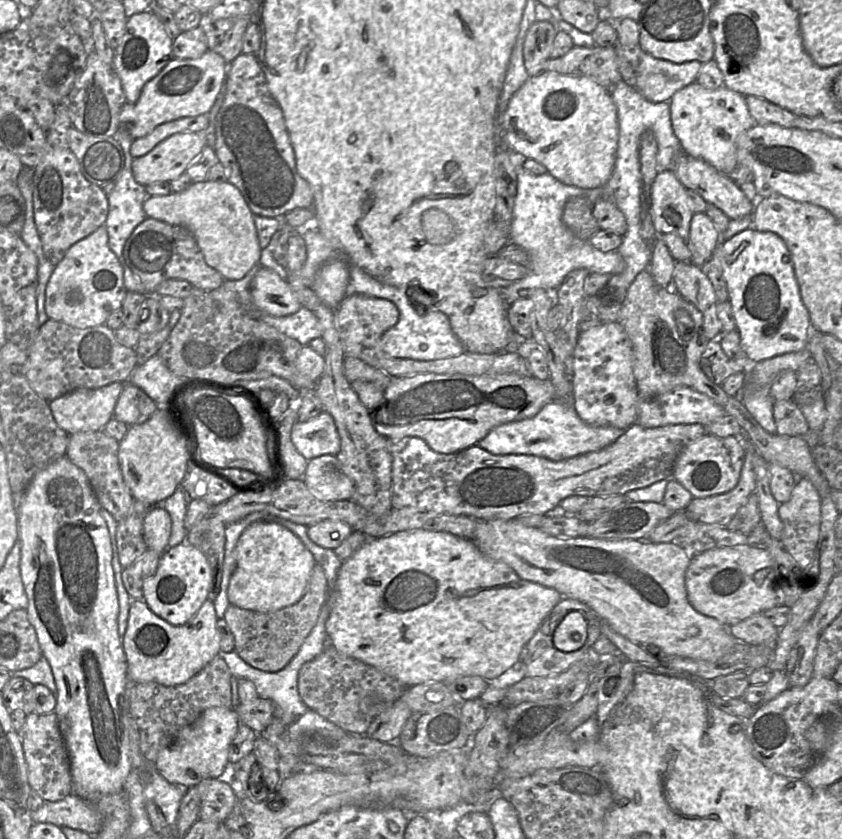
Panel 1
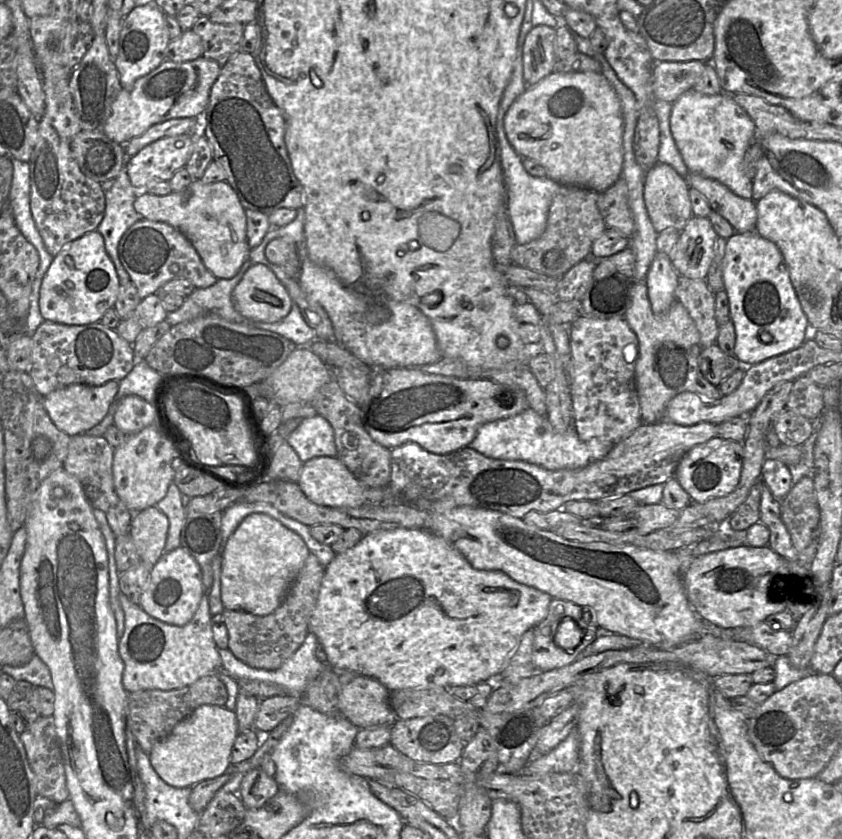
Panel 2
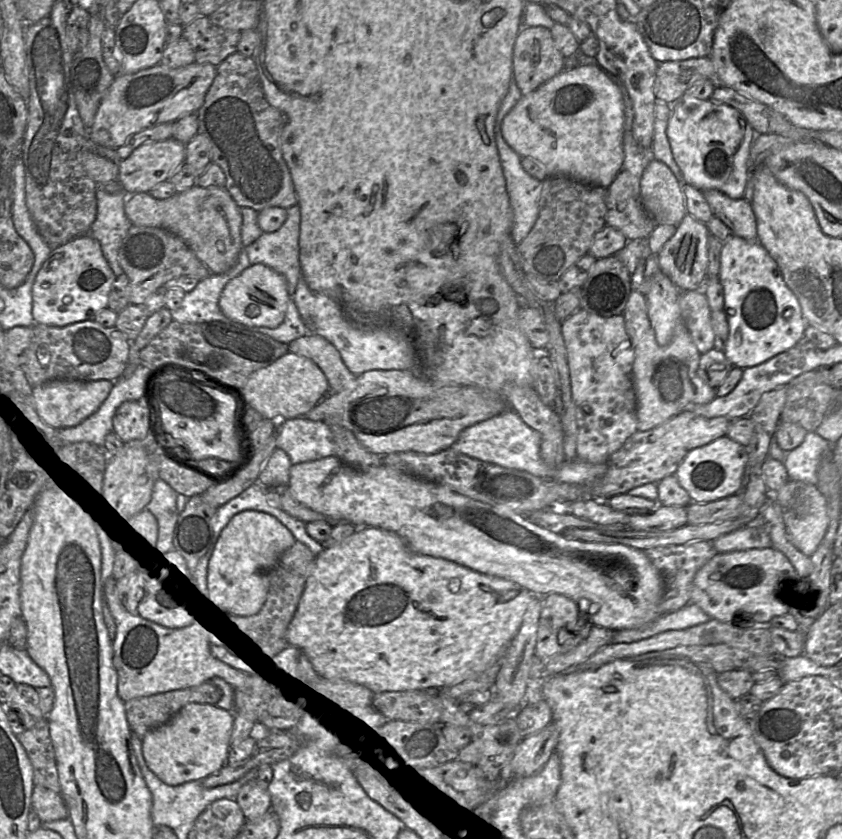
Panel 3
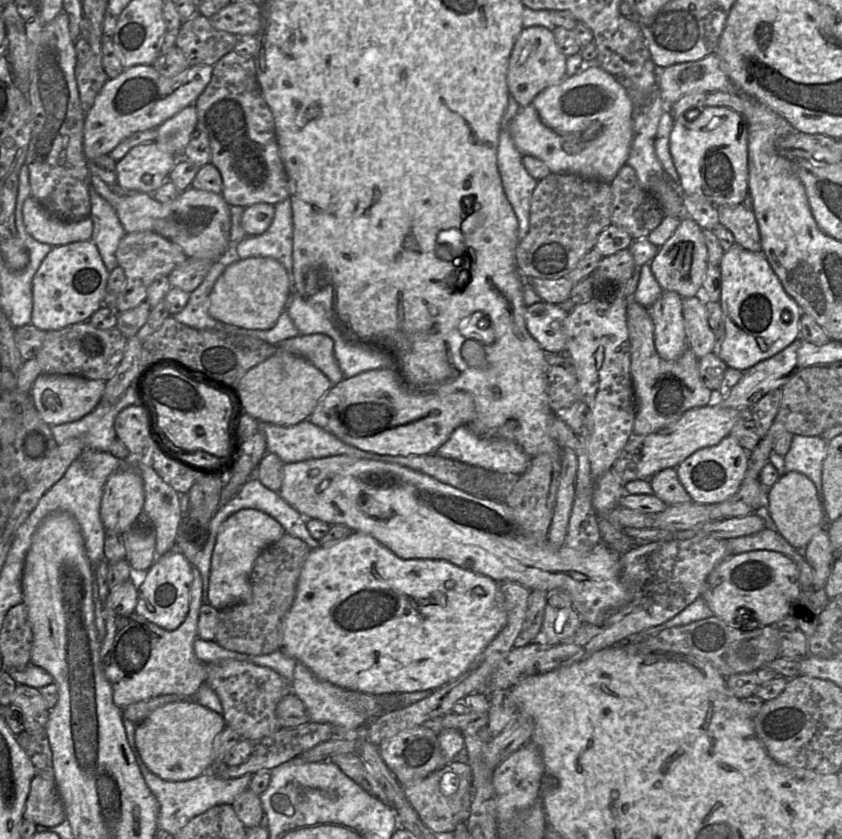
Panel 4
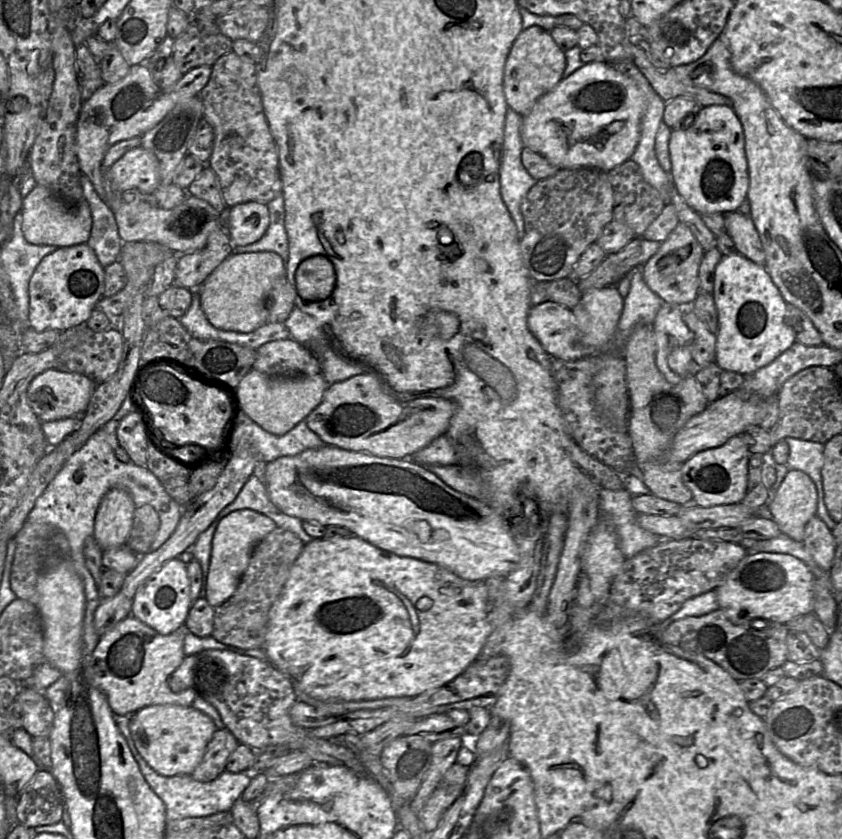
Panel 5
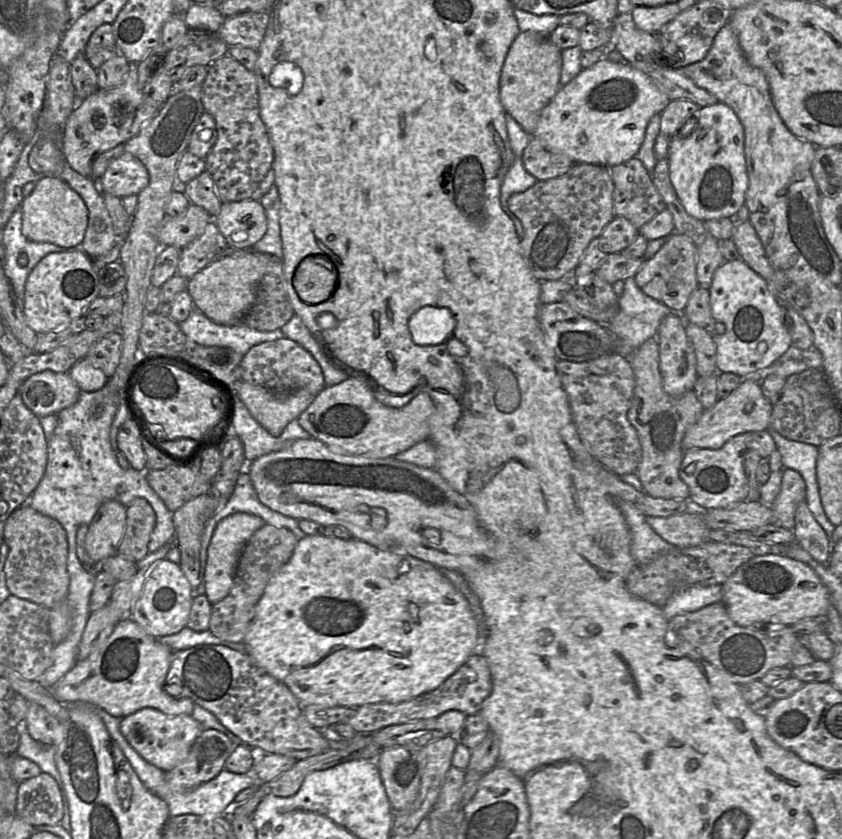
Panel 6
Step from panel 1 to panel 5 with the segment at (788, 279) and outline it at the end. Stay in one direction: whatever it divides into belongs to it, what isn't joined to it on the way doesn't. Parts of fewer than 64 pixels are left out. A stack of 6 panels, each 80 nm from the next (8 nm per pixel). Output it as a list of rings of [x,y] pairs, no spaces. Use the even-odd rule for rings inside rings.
[[[738,252],[723,256],[715,269],[712,296],[718,313],[715,362],[722,370],[749,375],[771,363],[796,341],[796,332],[786,322],[787,303],[764,265],[754,263]]]

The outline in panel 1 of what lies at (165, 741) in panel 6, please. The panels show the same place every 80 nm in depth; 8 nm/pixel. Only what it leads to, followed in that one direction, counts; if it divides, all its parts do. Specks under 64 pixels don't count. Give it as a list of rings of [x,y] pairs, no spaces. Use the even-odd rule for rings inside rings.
[[[234,708],[206,709],[193,724],[183,728],[168,747],[159,752],[154,763],[156,770],[168,782],[187,788],[196,786],[205,779],[220,777],[229,762],[229,747],[240,725]]]

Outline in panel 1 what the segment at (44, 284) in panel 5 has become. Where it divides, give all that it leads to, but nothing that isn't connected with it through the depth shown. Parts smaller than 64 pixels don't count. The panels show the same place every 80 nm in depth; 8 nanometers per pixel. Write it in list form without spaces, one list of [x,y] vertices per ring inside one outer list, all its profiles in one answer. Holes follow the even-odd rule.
[[[103,224],[73,244],[54,267],[46,287],[45,312],[49,319],[76,328],[105,325],[108,316],[121,309],[126,292],[122,266],[109,248],[107,228]]]

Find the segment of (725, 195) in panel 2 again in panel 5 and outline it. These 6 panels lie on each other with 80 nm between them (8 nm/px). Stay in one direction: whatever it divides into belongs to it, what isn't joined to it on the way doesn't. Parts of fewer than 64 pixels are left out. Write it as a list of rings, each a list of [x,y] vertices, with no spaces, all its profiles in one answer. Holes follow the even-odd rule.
[[[738,210],[725,214],[725,231],[732,238],[739,254],[754,263],[765,265],[765,252],[749,215],[743,215]]]

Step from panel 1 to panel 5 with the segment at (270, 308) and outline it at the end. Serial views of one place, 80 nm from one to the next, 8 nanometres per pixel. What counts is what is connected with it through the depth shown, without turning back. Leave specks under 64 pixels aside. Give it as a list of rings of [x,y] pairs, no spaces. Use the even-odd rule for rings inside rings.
[[[264,251],[264,252],[250,252],[250,253],[232,253],[220,265],[217,266],[217,268],[204,280],[204,282],[198,288],[189,289],[189,290],[192,290],[199,294],[201,308],[206,318],[213,326],[227,331],[250,333],[267,323],[266,302],[268,294],[273,286],[274,281],[283,276],[286,276],[285,263],[281,258],[281,256],[275,252]]]

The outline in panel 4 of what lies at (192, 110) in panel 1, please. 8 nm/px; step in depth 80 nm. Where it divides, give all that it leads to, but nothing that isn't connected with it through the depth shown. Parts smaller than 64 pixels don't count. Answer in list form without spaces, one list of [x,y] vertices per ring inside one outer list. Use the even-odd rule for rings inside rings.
[[[140,64],[125,70],[116,78],[109,79],[92,107],[85,113],[83,132],[83,152],[87,160],[109,154],[120,142],[136,132],[155,129],[187,106],[195,105],[200,94],[212,78],[212,65],[190,66],[175,77],[160,75],[151,64]]]

